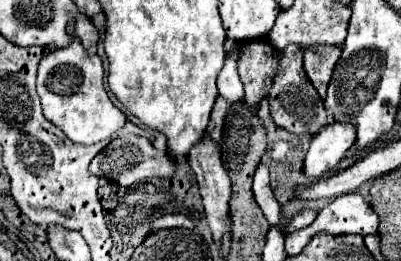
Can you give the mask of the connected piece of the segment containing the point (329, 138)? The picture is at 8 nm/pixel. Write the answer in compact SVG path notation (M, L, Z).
M330 124L324 132L316 134L310 142L310 150L304 158L302 172L310 180L326 178L342 160L346 150L352 146L354 140L354 126L352 124Z

